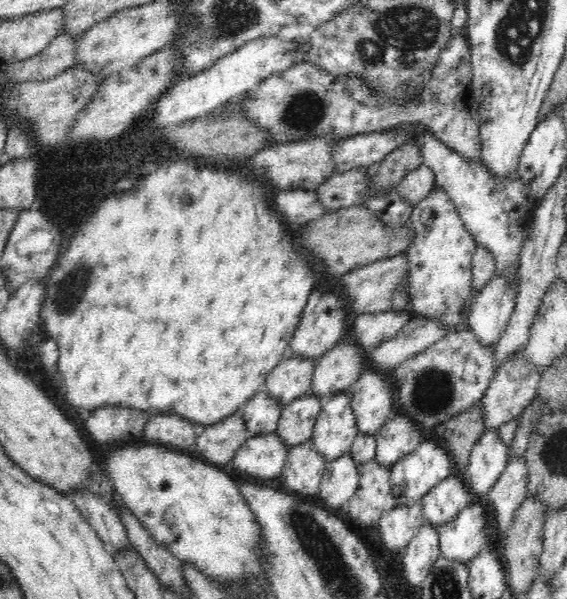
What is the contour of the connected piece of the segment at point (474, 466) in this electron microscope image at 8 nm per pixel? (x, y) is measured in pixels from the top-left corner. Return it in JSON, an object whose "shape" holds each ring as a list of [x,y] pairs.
{"shape":[[[486,429],[485,433],[478,438],[466,469],[466,485],[473,498],[482,500],[486,493],[490,491],[492,485],[502,476],[508,464],[509,449],[510,447],[506,446],[506,443],[502,442],[502,439],[498,437],[497,430]]]}

